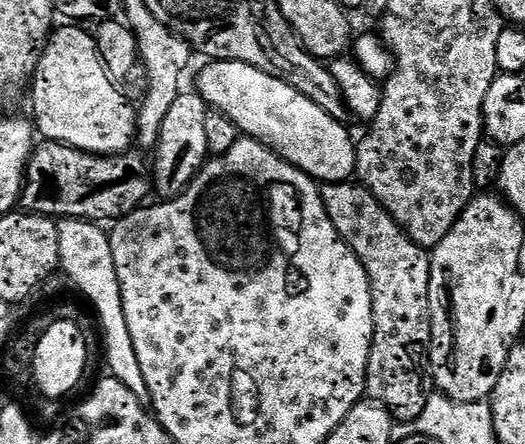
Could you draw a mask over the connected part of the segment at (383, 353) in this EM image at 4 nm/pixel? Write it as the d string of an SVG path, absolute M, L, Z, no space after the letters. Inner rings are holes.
M331 181L320 186L321 198L327 207L335 231L349 244L351 251L363 263L371 287L373 304L373 342L367 363L365 391L368 400L377 402L389 412L394 422L413 421L422 414L431 396L429 372L429 344L431 343L431 315L429 314L429 284L431 283L430 254L414 243L395 223L395 219L367 191L364 185L348 181Z

